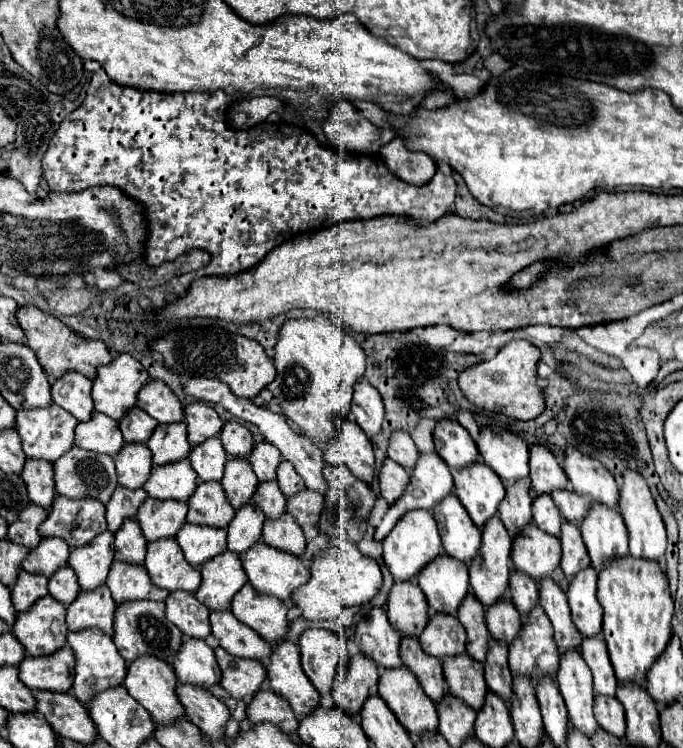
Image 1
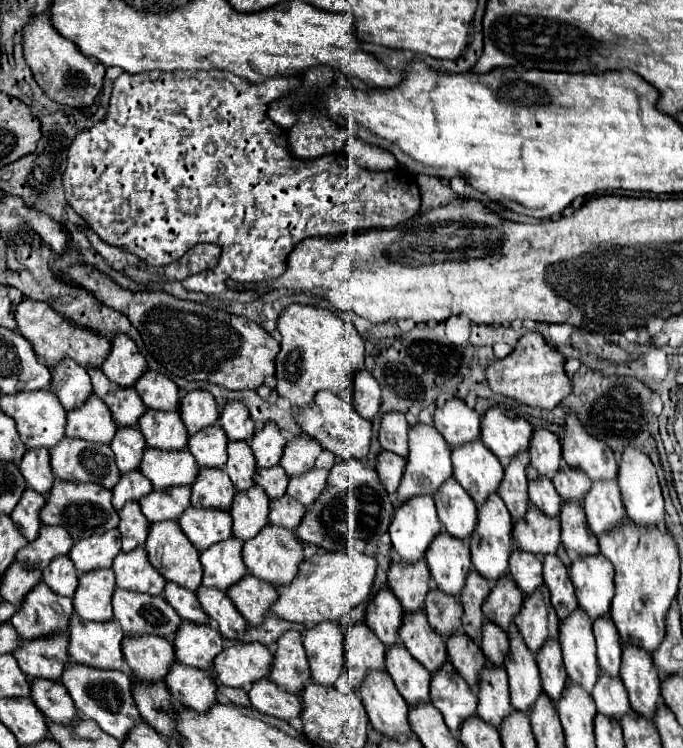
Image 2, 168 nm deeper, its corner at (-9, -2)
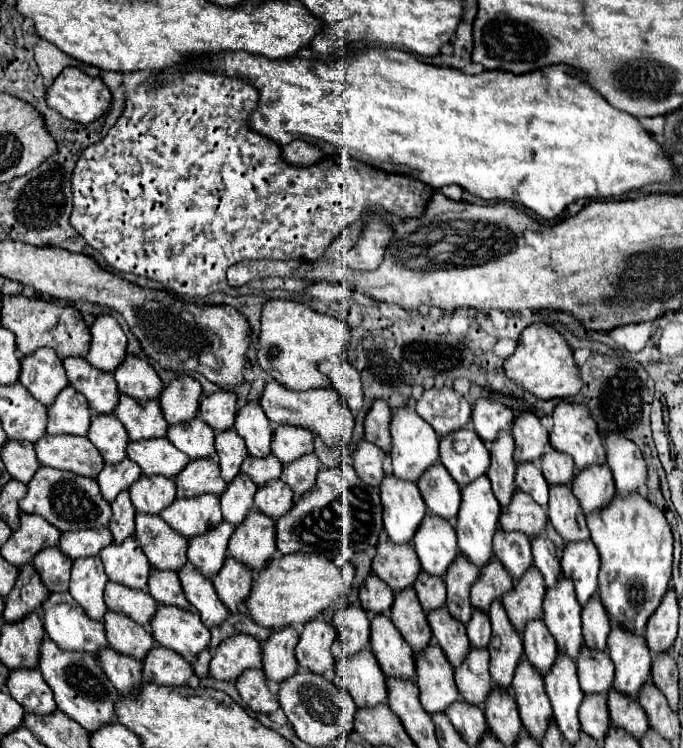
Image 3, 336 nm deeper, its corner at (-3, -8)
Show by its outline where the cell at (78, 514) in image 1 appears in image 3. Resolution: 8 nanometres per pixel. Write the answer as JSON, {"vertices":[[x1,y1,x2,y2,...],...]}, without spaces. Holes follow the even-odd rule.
{"vertices":[[49,466,37,468,33,480,27,486,27,494,19,500,19,508,21,512,43,516,49,524,53,524,61,532,81,528,101,528,107,526,111,518,111,506,101,496,99,484,95,480]]}

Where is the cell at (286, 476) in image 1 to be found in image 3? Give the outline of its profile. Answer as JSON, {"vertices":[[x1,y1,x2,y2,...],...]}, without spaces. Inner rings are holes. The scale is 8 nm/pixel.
{"vertices":[[275,428,271,454,275,454,285,466,309,452,313,452,313,432,307,432,307,428]]}

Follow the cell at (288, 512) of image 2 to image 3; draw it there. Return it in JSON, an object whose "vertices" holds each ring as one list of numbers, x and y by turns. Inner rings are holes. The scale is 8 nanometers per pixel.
{"vertices":[[277,478,271,484,257,488,257,492,255,492,255,506,263,514,267,514,271,518,279,518,279,516,283,516,285,512,291,510,291,506,293,506,293,492,291,492,291,488,285,482,281,482]]}

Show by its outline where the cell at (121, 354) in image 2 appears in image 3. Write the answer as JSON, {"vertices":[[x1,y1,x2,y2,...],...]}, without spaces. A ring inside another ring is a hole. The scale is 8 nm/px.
{"vertices":[[101,314,95,316,89,330,91,330,91,348,87,352,89,364,93,364,99,370,113,372,127,354,127,338,123,328,113,316]]}

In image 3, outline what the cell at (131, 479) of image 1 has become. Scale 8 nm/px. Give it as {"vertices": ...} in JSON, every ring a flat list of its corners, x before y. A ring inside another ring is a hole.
{"vertices":[[93,416,87,438,101,452,107,464,117,464,125,458,125,450,129,444,129,436,125,436,125,428,115,416]]}

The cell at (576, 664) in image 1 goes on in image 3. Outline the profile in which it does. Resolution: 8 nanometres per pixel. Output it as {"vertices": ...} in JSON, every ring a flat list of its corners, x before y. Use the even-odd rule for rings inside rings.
{"vertices":[[561,576,557,588,545,590,545,616,549,632,553,634,557,648,577,660,577,654,583,644,581,634,581,604,573,596,573,584]]}

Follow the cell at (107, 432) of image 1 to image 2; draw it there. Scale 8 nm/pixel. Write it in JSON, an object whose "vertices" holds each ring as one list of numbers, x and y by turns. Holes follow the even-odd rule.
{"vertices":[[95,394,85,402,85,406,67,414,67,436,71,438,111,444,111,438,115,438,115,426,117,424,105,402,101,402]]}

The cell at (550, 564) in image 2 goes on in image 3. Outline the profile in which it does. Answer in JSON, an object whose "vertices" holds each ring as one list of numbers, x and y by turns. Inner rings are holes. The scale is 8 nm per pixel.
{"vertices":[[537,536,537,540,531,540,531,550,533,550,533,564,541,570,545,584,553,586,557,578,561,576,561,566,555,554,555,544,547,536]]}

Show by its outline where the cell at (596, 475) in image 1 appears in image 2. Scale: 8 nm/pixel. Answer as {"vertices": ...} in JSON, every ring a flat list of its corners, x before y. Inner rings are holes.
{"vertices":[[575,414,567,416,563,460,581,472,585,472,593,482,617,480,617,462,609,446,601,440,589,436]]}

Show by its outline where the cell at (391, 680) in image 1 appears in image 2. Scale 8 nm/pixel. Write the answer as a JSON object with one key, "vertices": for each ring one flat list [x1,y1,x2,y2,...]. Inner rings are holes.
{"vertices":[[393,646,387,650,385,656,385,666,389,676,393,678,399,694,405,698,409,706,417,704,429,704,429,684,431,684,431,674,407,654,405,646]]}

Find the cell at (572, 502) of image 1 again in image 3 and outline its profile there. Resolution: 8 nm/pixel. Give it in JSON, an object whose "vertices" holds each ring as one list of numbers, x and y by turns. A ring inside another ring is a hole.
{"vertices":[[545,452,541,458,541,472,549,484,565,484,571,486,571,480,575,476,575,464,569,460,569,456,561,456,561,452]]}

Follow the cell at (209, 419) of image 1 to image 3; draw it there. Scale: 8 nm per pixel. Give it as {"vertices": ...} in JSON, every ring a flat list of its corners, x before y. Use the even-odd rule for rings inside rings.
{"vertices":[[177,376,167,386,163,386,159,404,163,416,169,424,179,424,195,418,199,410,201,384,193,376]]}

